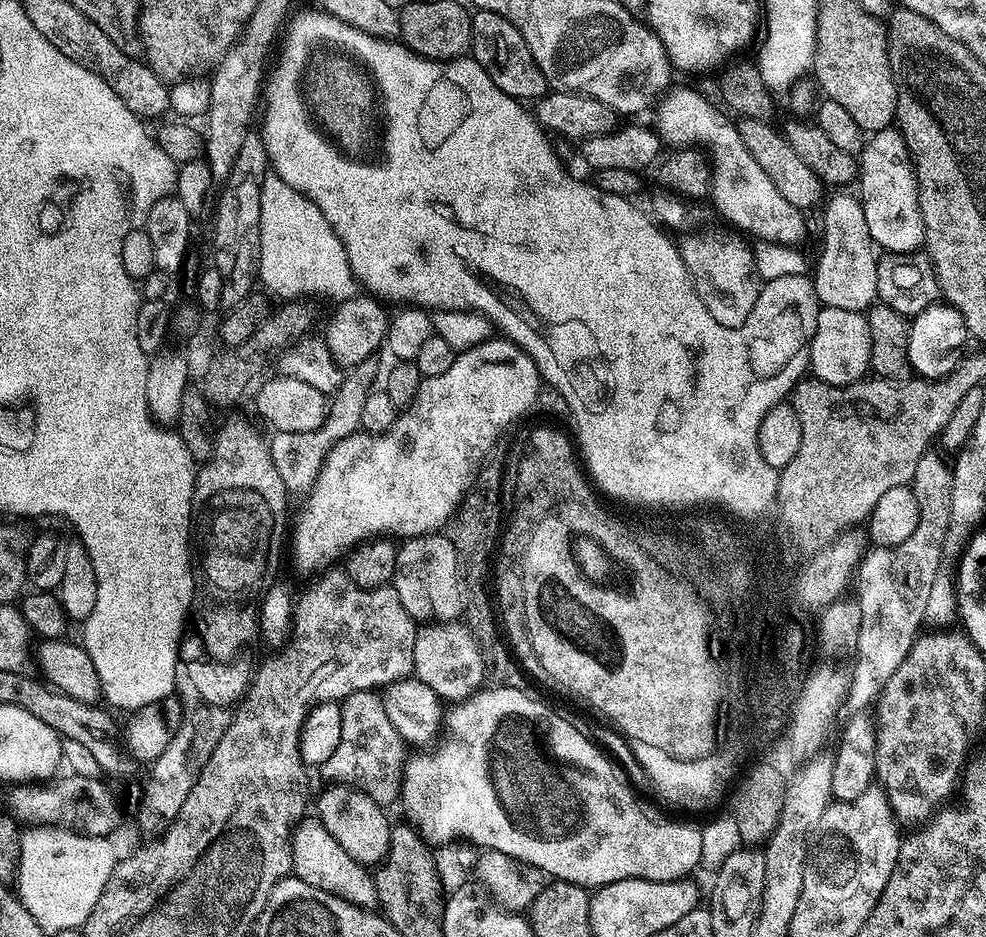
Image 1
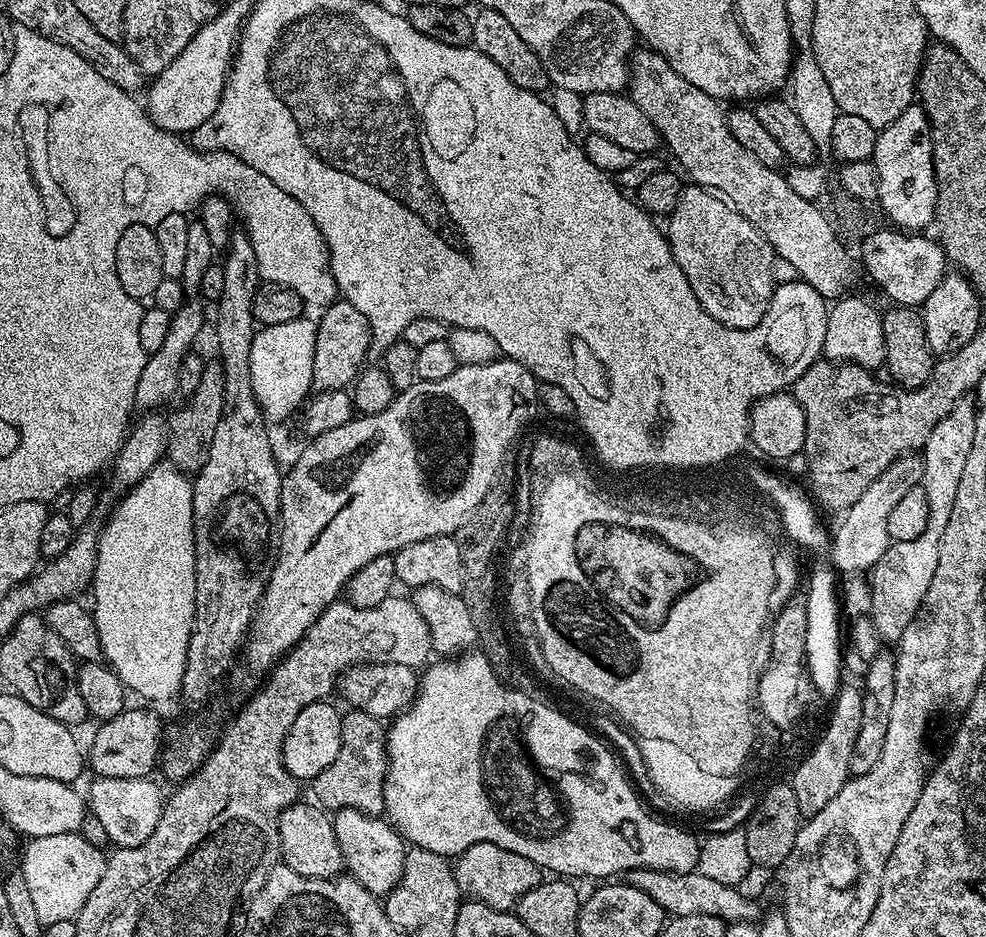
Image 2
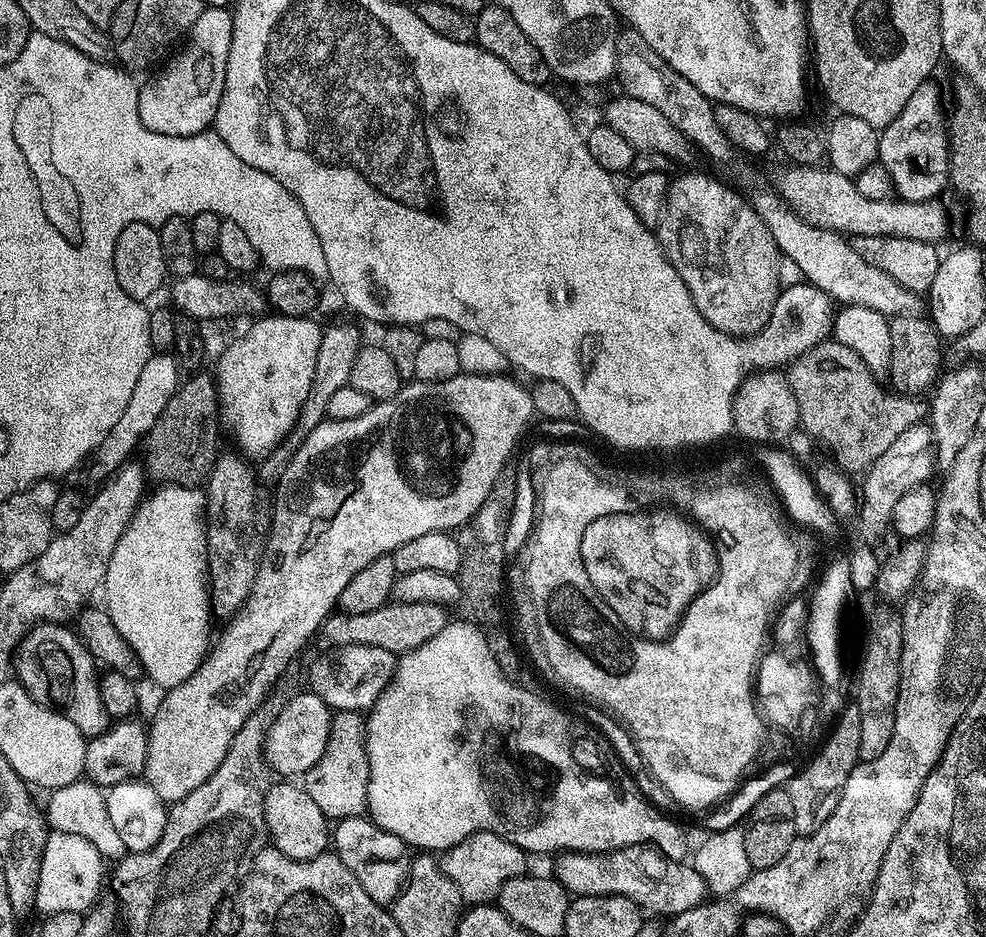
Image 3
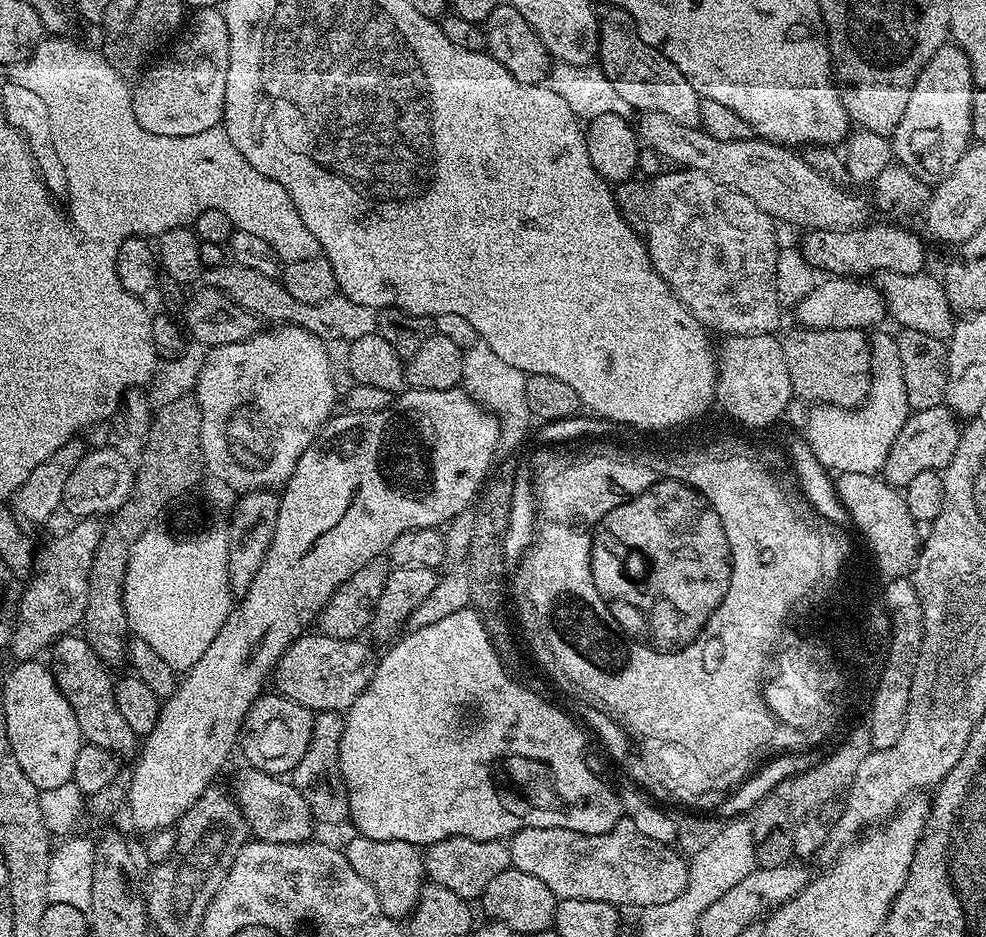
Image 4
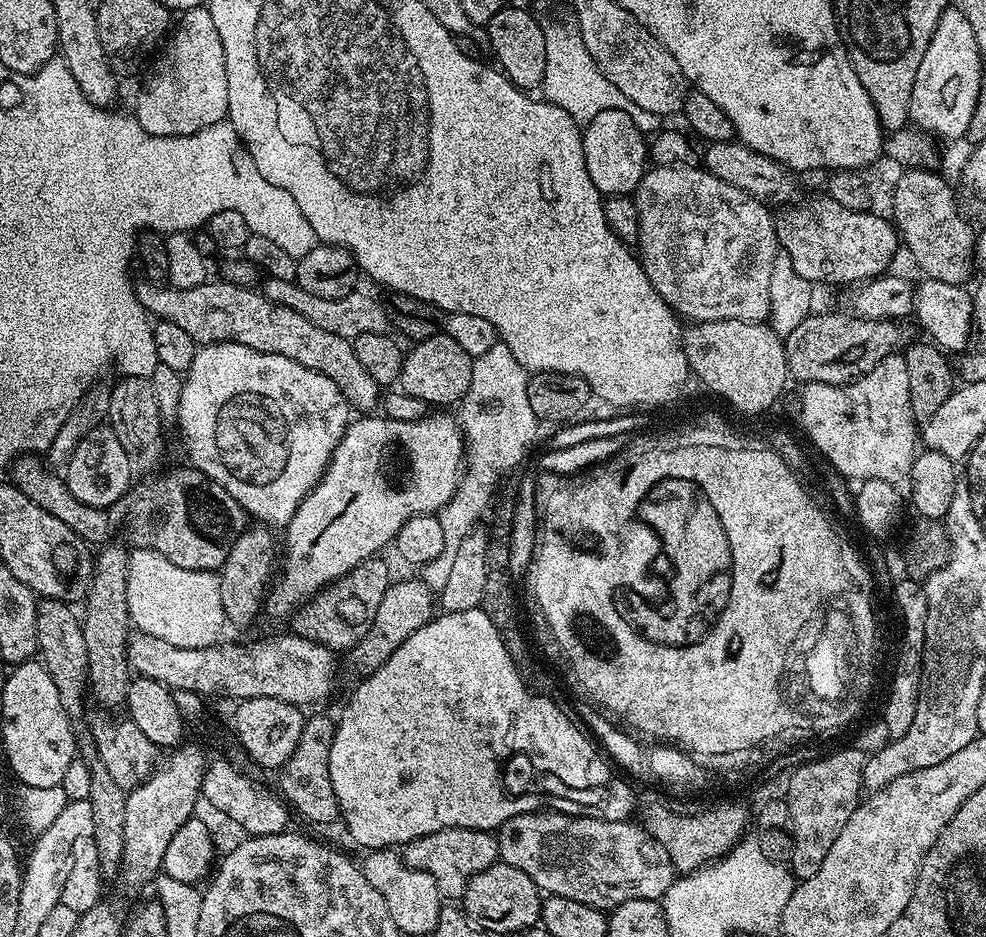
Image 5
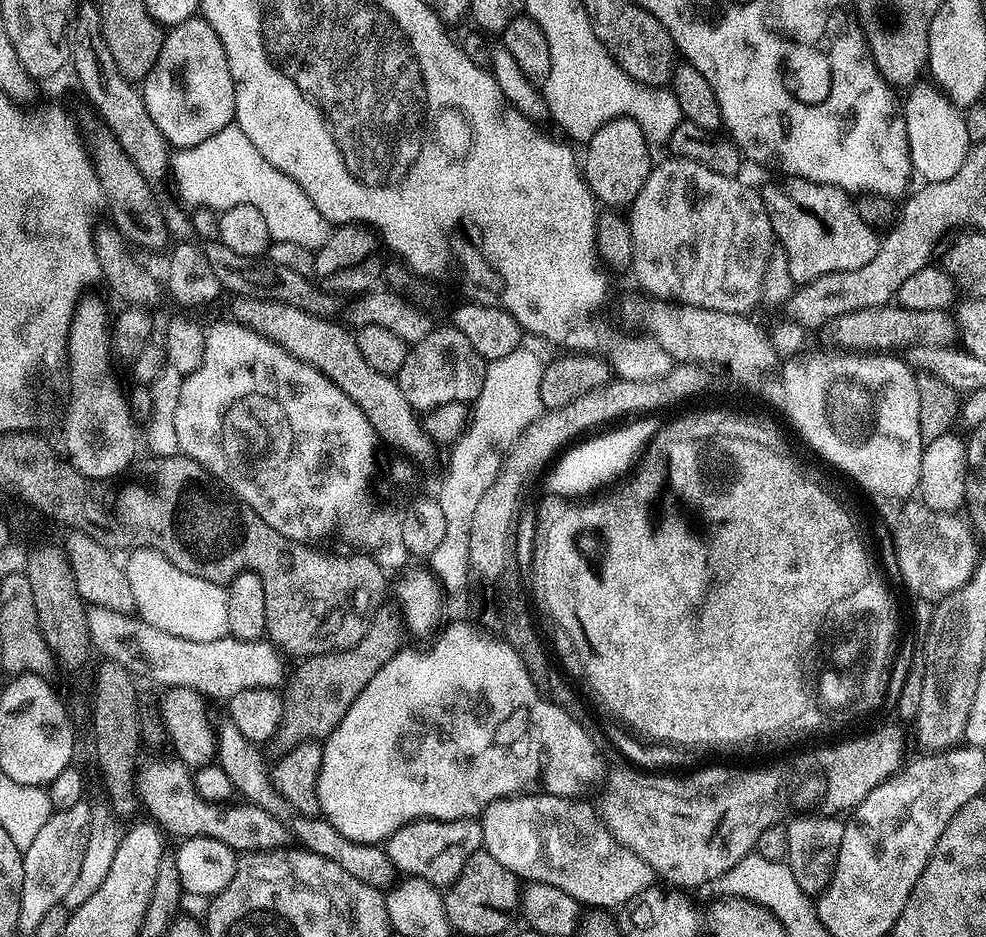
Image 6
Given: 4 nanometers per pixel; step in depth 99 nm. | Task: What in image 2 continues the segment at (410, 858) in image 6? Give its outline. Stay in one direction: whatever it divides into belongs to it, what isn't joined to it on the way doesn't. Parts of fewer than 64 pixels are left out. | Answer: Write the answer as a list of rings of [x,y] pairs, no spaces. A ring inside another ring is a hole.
[[[478,842],[460,853],[454,860],[456,881],[465,897],[482,902],[499,912],[512,912],[516,901],[526,890],[542,882],[542,870],[530,858],[514,854],[494,842]]]

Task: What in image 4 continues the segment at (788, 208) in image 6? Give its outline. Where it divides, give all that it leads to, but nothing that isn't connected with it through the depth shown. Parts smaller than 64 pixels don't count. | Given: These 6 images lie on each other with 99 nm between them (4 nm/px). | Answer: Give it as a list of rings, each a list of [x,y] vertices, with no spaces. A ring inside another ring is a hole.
[[[869,222],[855,230],[809,231],[802,243],[806,262],[810,262],[810,266],[821,273],[836,278],[864,278],[867,272],[921,275],[925,271],[923,242],[914,233],[899,228],[896,225],[899,223],[884,223],[888,224]]]

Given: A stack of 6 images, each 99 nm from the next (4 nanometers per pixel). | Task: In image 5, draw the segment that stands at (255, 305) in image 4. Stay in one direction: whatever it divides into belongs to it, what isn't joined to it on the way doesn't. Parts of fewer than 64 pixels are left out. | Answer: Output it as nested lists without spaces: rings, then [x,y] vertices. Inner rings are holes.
[[[267,277],[262,284],[262,291],[268,300],[274,301],[278,305],[290,307],[297,310],[304,318],[309,318],[310,322],[327,330],[330,334],[337,334],[339,337],[356,339],[362,334],[388,332],[390,325],[386,318],[386,310],[382,310],[379,299],[364,293],[363,290],[351,292],[344,298],[328,299],[315,297],[297,286],[293,280]]]

